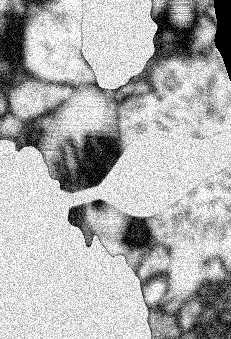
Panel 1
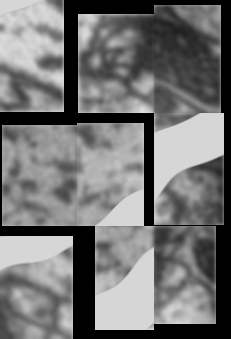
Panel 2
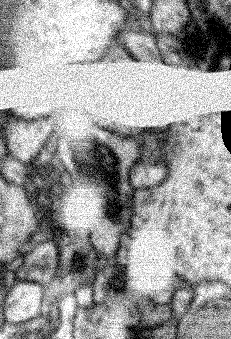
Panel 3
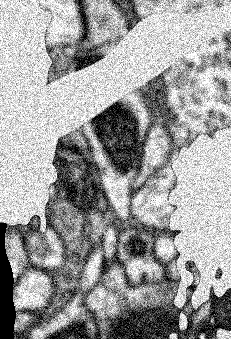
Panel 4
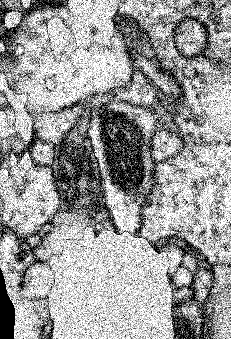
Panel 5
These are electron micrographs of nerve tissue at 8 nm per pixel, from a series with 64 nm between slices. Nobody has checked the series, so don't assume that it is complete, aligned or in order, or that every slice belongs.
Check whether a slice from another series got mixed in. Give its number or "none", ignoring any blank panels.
2

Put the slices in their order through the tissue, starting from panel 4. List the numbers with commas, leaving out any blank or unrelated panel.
4, 5, 3, 1

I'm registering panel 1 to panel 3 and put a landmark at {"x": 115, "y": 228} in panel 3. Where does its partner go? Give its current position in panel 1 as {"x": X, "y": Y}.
{"x": 132, "y": 246}

